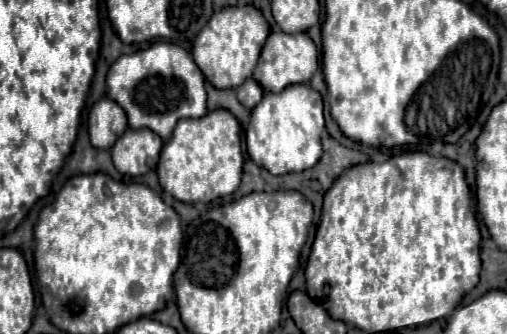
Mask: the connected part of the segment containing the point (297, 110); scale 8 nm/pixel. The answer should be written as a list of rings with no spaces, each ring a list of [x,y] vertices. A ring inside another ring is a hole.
[[[292,84],[280,94],[266,92],[262,102],[252,110],[252,120],[246,128],[246,150],[250,160],[274,176],[302,172],[312,168],[322,156],[322,130],[324,116],[320,94],[308,84]]]

